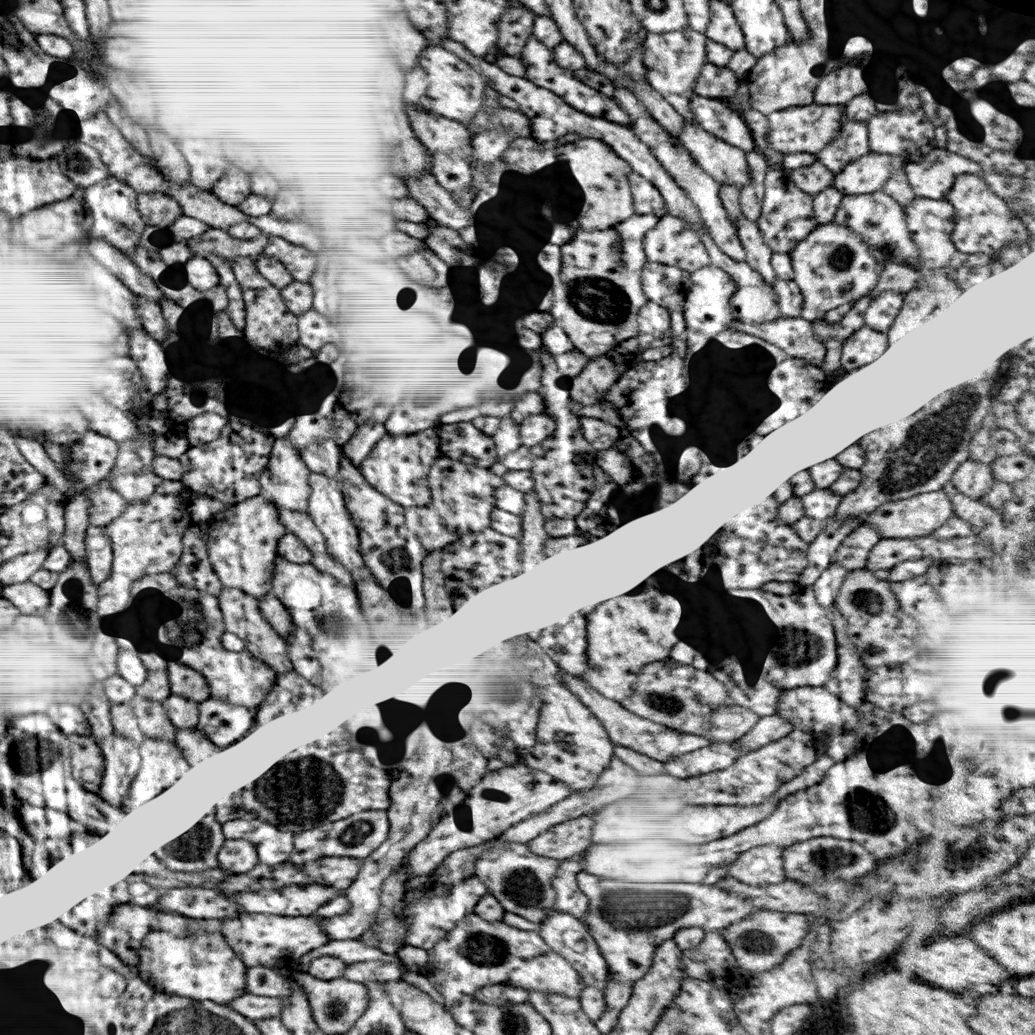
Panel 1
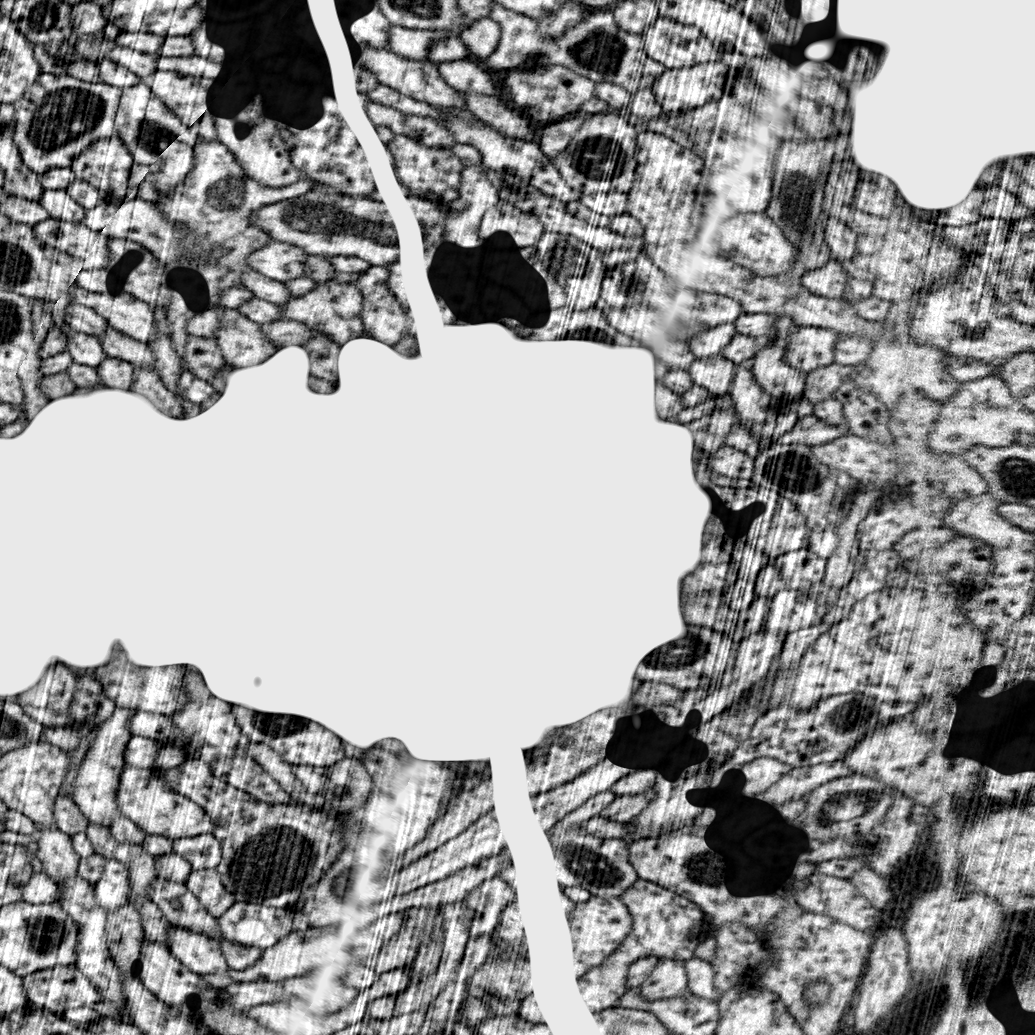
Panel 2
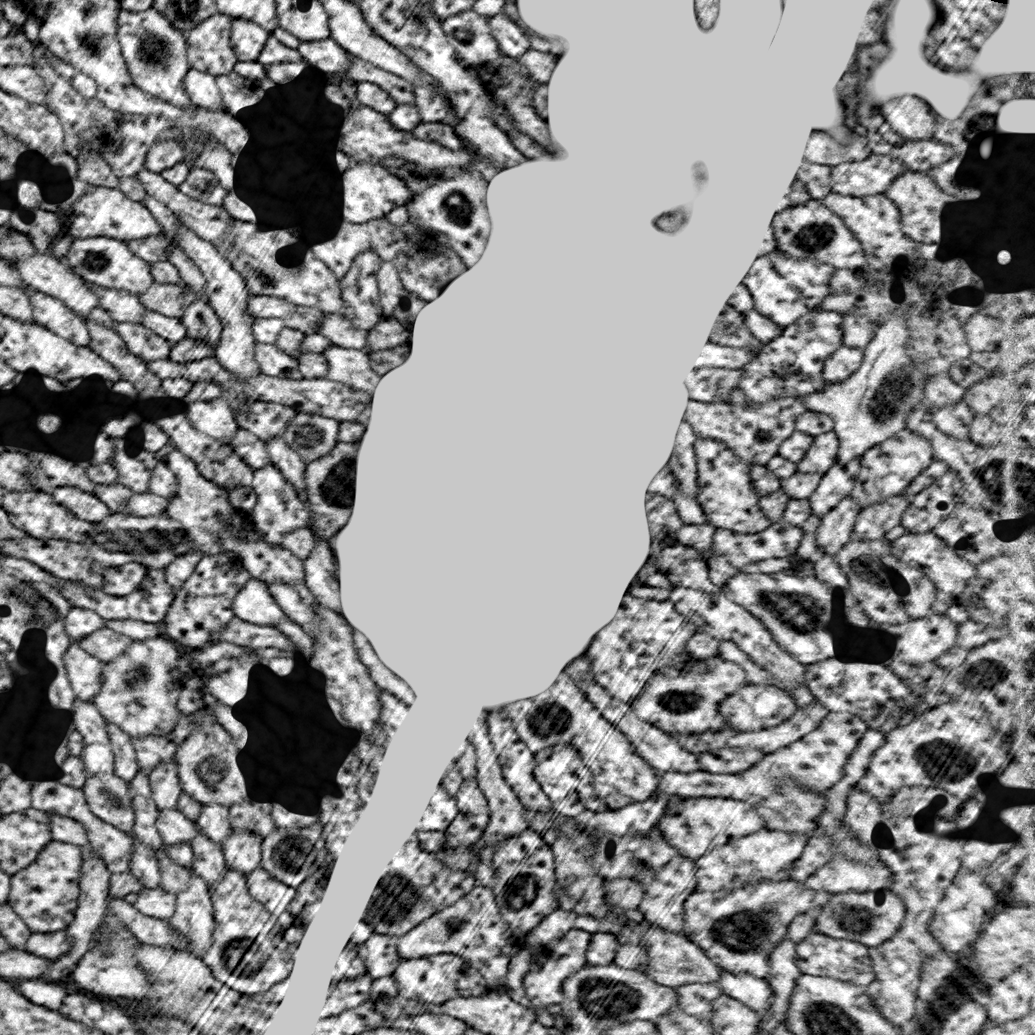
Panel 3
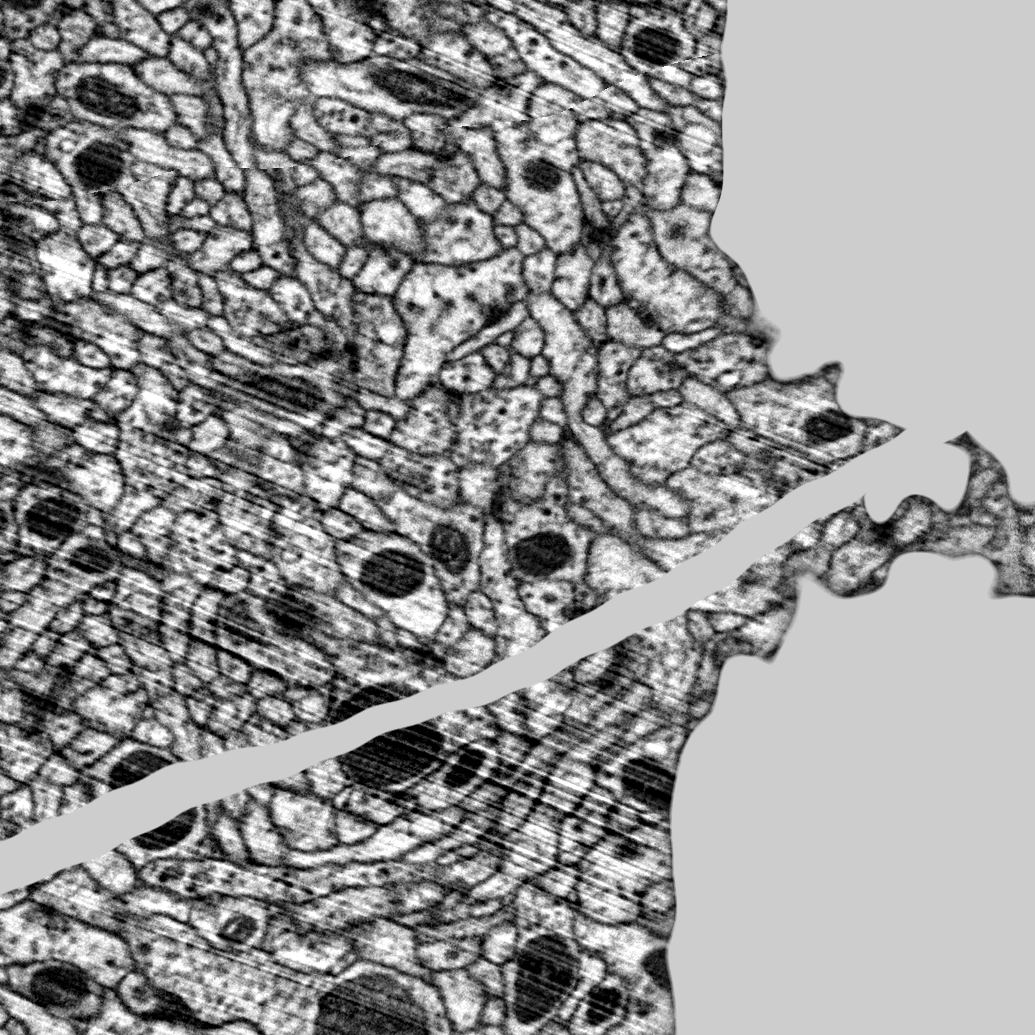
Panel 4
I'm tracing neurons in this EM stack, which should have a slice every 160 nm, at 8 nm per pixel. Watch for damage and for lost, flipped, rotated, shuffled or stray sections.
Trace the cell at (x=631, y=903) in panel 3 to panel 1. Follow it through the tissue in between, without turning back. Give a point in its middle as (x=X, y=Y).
(x=571, y=839)

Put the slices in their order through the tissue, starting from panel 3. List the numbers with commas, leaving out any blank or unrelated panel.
3, 1, 4, 2

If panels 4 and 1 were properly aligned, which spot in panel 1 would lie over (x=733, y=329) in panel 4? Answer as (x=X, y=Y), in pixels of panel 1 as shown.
(x=755, y=529)

